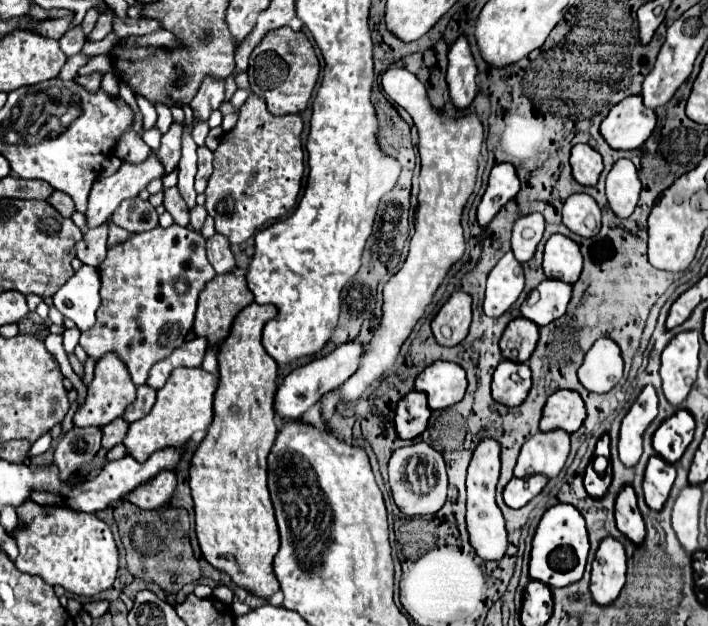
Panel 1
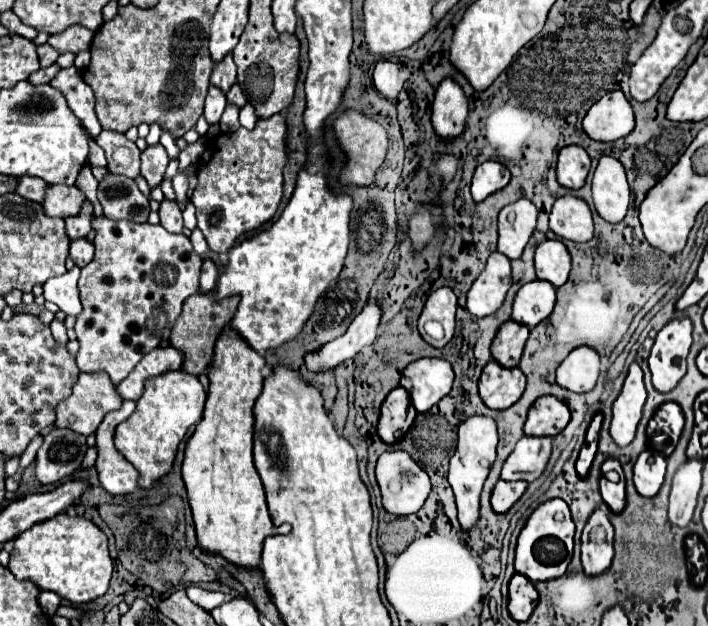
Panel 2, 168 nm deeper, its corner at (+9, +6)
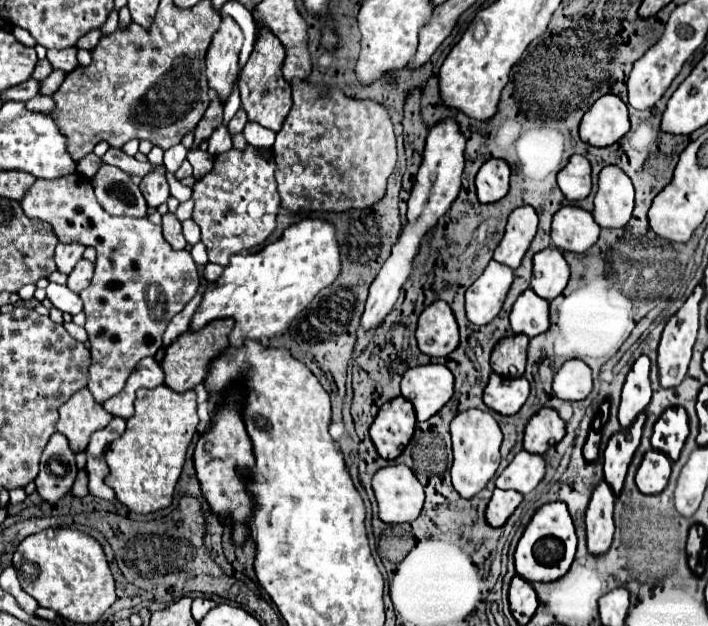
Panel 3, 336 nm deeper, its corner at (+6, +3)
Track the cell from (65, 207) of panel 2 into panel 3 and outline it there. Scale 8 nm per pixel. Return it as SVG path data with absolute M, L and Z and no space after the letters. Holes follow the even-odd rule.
M81 173L69 175L67 179L37 179L31 191L21 201L23 211L31 219L41 219L53 225L59 241L79 241L83 245L93 245L97 249L95 275L91 279L89 289L83 289L79 295L85 305L85 331L91 343L91 365L89 365L89 391L93 393L97 403L107 401L117 395L125 387L127 377L135 369L135 365L149 355L155 355L163 345L163 333L167 323L193 299L199 287L197 265L189 251L175 251L163 237L161 227L153 225L147 217L111 217L95 199L91 181Z

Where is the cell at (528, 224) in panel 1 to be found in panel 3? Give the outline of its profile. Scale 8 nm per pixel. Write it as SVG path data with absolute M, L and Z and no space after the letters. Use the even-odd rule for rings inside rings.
M521 205L511 211L507 221L507 231L495 249L493 259L517 269L523 255L527 253L533 237L537 233L537 213L531 205Z

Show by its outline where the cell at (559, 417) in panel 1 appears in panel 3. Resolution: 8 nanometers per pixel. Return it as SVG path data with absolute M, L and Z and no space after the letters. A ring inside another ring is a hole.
M543 407L537 411L525 427L525 449L529 453L543 455L551 441L561 441L565 435L565 421L551 407Z

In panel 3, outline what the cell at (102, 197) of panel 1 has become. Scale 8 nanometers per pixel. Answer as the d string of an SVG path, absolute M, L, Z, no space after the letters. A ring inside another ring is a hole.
M59 243L55 249L57 269L63 273L71 273L71 269L83 257L83 251L85 251L85 247L81 243Z

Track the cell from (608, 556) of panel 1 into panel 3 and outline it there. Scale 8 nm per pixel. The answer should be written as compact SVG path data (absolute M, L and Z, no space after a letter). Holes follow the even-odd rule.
M601 481L587 507L587 549L591 555L599 557L609 551L615 525L613 525L613 503L615 503L615 493L611 487L607 487L605 481Z

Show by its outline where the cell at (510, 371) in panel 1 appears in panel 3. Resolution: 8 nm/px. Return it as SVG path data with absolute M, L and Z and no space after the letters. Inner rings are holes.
M491 373L483 393L483 403L501 415L515 415L527 401L527 397L529 381L525 377L503 377Z

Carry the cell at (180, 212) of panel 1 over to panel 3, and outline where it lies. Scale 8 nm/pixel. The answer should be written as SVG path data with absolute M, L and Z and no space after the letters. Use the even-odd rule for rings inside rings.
M165 213L161 227L163 227L163 237L171 243L173 249L185 249L187 241L181 233L181 221L175 217L175 213Z

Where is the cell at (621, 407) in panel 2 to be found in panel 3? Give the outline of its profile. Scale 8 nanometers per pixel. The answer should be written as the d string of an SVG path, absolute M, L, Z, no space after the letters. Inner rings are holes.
M641 355L623 385L623 397L619 405L619 423L621 429L631 427L631 423L645 411L651 401L651 383L649 383L649 357Z

